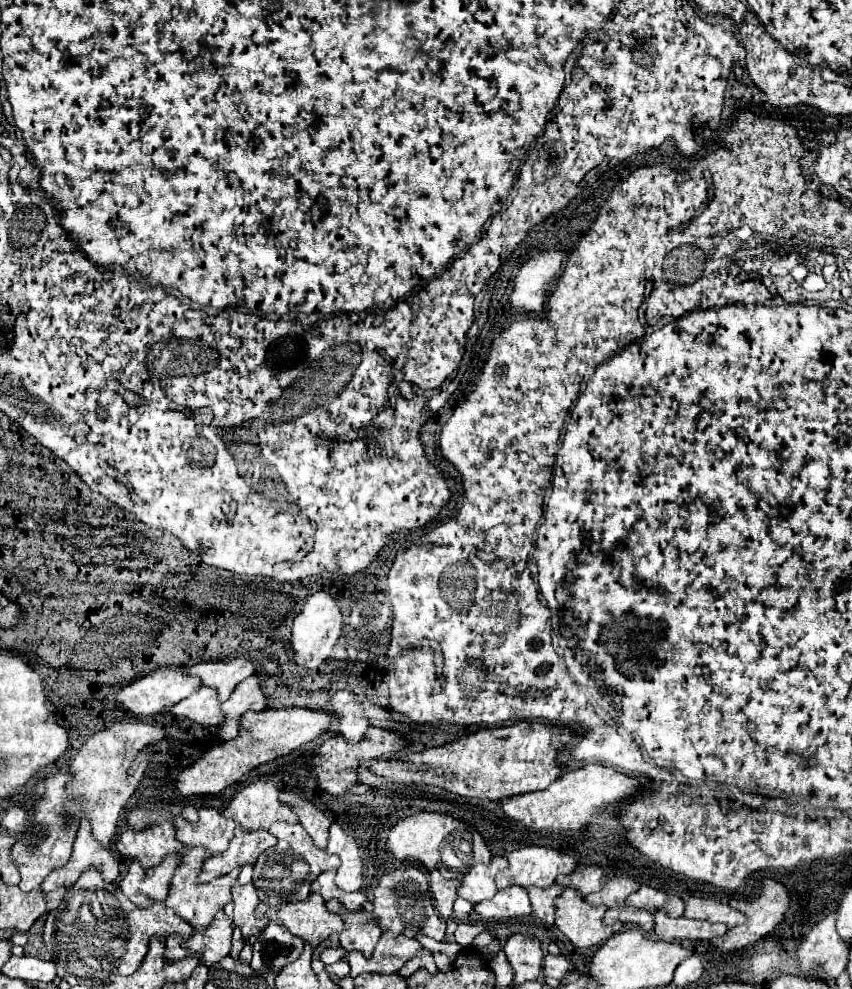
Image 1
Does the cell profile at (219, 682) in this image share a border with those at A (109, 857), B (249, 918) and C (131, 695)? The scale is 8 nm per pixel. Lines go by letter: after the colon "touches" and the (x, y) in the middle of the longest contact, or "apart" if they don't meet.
A: apart
B: apart
C: touches (196, 677)

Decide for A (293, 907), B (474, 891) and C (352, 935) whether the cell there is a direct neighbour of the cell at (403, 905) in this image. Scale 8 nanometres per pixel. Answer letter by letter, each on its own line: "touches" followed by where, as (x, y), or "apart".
A: apart
B: apart
C: touches (377, 922)

